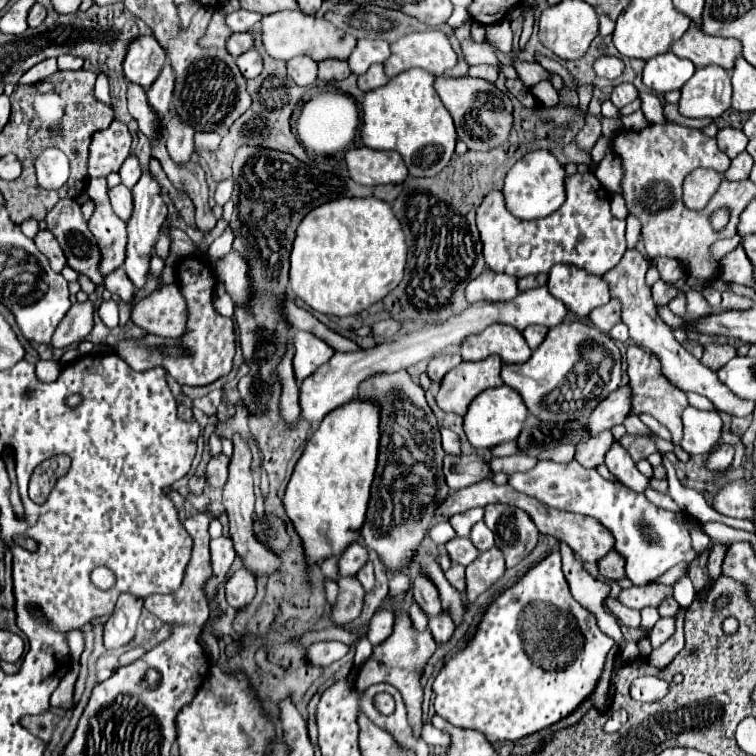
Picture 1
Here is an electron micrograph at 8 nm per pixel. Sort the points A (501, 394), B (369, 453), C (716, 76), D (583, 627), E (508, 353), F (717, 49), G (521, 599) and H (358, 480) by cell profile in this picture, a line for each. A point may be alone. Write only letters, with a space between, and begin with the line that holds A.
A
B H
C
D G
E
F

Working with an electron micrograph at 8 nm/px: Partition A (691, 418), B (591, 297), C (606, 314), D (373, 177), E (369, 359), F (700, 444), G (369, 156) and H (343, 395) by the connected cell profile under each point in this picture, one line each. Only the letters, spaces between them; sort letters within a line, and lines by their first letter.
A F
B
C
D G
E H

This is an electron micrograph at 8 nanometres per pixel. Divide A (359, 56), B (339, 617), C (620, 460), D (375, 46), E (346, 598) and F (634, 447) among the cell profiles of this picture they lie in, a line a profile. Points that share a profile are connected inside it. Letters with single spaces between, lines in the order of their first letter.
A D
B E
C
F

